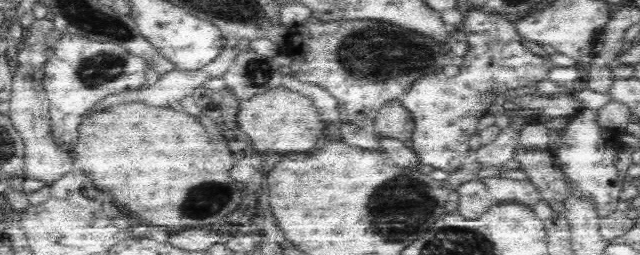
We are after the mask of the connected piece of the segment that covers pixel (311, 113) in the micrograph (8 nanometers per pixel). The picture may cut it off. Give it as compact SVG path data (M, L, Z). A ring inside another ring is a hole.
M284 85L278 89L266 89L264 93L256 93L254 97L240 101L236 123L238 131L252 139L252 145L258 153L306 153L322 135L322 123L312 101L298 91L286 89Z

